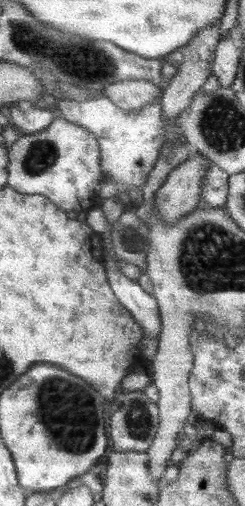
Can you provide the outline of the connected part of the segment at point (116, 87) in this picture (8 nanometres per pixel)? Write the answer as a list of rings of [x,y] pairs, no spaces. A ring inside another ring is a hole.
[[[121,80],[113,82],[106,87],[104,97],[110,99],[120,110],[130,112],[138,111],[144,105],[157,100],[161,94],[155,83],[146,80]]]

